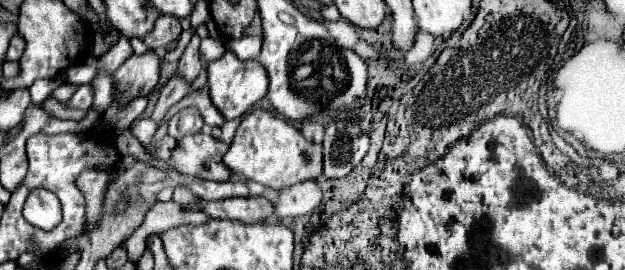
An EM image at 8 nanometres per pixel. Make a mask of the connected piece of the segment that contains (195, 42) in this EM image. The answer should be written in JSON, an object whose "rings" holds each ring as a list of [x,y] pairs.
{"rings":[[[193,32],[191,42],[187,44],[187,48],[179,60],[179,66],[177,66],[177,74],[181,74],[187,82],[193,82],[199,76],[199,72],[203,70],[203,64],[199,60],[199,42],[201,42],[201,38]]]}

